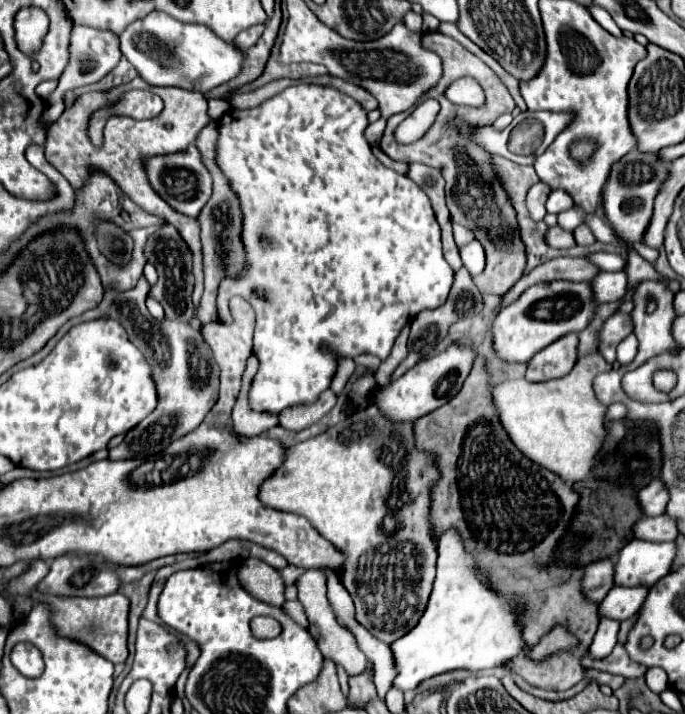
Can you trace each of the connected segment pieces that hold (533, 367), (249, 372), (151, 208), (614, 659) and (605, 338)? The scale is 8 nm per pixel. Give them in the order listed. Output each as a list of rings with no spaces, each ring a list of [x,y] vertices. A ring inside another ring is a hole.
[[[569,333],[553,341],[549,347],[541,349],[529,361],[525,379],[531,383],[561,379],[573,369],[575,361],[577,361],[577,335]]]
[[[251,355],[249,361],[247,361],[247,369],[245,369],[245,375],[243,375],[239,397],[237,397],[235,407],[233,407],[233,431],[237,435],[243,435],[243,437],[261,435],[261,433],[265,433],[267,429],[271,429],[279,423],[277,415],[273,415],[273,413],[255,413],[247,405],[247,391],[249,391],[253,375],[257,373],[257,367],[259,367],[257,357]]]
[[[135,77],[133,81],[113,87],[109,91],[95,91],[95,93],[87,93],[77,97],[77,101],[63,111],[63,115],[49,127],[49,135],[47,135],[45,143],[45,157],[47,161],[73,185],[73,189],[81,189],[85,187],[85,183],[89,183],[89,175],[93,175],[93,171],[105,171],[105,175],[109,175],[117,187],[121,187],[121,191],[125,191],[125,195],[129,195],[129,199],[133,199],[133,203],[137,203],[141,209],[163,217],[167,223],[171,223],[173,227],[177,227],[179,235],[185,239],[185,243],[191,249],[193,255],[193,275],[195,275],[195,291],[193,291],[193,301],[199,303],[201,293],[203,293],[203,271],[201,271],[201,243],[199,243],[199,223],[193,217],[187,217],[183,213],[177,213],[175,209],[171,209],[149,185],[149,181],[145,179],[143,167],[141,167],[141,157],[147,155],[167,155],[167,153],[175,153],[175,151],[183,151],[187,145],[191,145],[195,141],[195,137],[199,135],[199,131],[211,121],[211,117],[207,115],[207,99],[197,93],[197,91],[185,91],[179,87],[151,87],[149,83],[145,83],[141,77]],[[129,89],[147,89],[155,95],[159,95],[165,103],[163,111],[147,121],[137,121],[131,117],[111,117],[105,125],[105,145],[101,149],[95,149],[89,139],[87,139],[87,119],[89,115],[107,105],[113,103],[115,99],[119,99],[125,91]]]
[[[617,645],[609,657],[601,659],[601,661],[593,661],[589,659],[589,655],[583,655],[583,667],[595,667],[599,671],[607,671],[611,675],[621,675],[621,677],[643,677],[647,667],[639,665],[635,661],[629,659],[627,651],[623,649],[623,645]]]
[[[627,313],[611,315],[597,333],[597,351],[609,361],[615,363],[615,347],[633,331],[631,319]]]

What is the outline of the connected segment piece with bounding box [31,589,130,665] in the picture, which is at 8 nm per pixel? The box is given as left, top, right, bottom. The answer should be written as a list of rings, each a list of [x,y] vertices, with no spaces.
[[[36,589],[31,592],[32,598],[43,603],[49,603],[53,607],[53,623],[57,623],[57,631],[63,635],[73,635],[75,629],[81,629],[89,639],[85,641],[87,647],[109,659],[111,663],[125,663],[129,651],[127,647],[128,639],[128,615],[129,600],[116,592],[105,597],[85,598],[85,597],[55,597],[54,595],[43,595]]]

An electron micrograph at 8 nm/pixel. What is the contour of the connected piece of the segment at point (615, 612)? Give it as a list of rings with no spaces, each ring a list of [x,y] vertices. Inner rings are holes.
[[[613,587],[607,597],[599,603],[599,619],[601,617],[607,617],[607,619],[615,619],[615,621],[625,621],[629,617],[633,617],[639,607],[643,605],[645,597],[647,597],[647,587]]]

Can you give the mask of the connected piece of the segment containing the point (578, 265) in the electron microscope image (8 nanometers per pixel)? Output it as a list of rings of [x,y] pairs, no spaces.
[[[559,257],[559,259],[551,259],[551,261],[547,261],[547,263],[541,263],[541,265],[537,265],[533,271],[529,271],[529,273],[525,273],[503,297],[501,297],[501,305],[497,307],[497,309],[501,309],[501,307],[505,307],[505,305],[509,305],[509,303],[513,303],[527,287],[531,287],[531,285],[537,285],[537,283],[551,283],[551,281],[591,281],[593,277],[597,275],[597,269],[589,263],[589,261],[585,261],[583,257]]]

